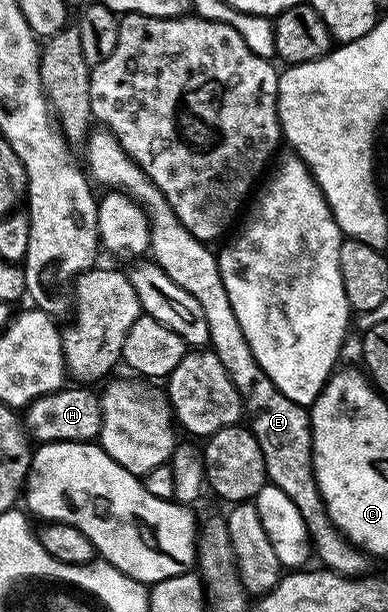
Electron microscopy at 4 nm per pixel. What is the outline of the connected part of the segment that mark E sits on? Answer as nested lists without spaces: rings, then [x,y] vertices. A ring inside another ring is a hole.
[[[105,130],[91,131],[84,141],[84,147],[86,147],[86,164],[84,160],[84,168],[88,173],[89,179],[95,185],[103,184],[103,189],[124,192],[126,195],[137,199],[138,203],[142,205],[142,209],[146,212],[146,219],[150,221],[150,247],[148,252],[152,260],[158,264],[161,270],[164,270],[165,274],[168,274],[168,277],[172,278],[172,282],[176,282],[177,286],[186,290],[188,294],[192,294],[192,297],[196,298],[197,302],[200,302],[200,307],[204,310],[204,315],[208,322],[208,330],[210,331],[209,347],[216,354],[216,358],[220,358],[220,362],[224,362],[224,370],[228,370],[228,378],[232,378],[232,386],[236,386],[236,390],[240,394],[245,419],[247,421],[250,419],[248,421],[249,430],[256,438],[256,443],[260,446],[260,454],[264,454],[266,479],[269,483],[275,484],[280,490],[284,490],[284,494],[288,494],[288,498],[292,501],[292,506],[296,506],[296,510],[300,510],[300,518],[304,518],[304,526],[310,536],[310,546],[313,555],[315,557],[318,555],[318,560],[322,563],[319,565],[325,571],[335,572],[341,576],[367,575],[371,571],[371,557],[363,552],[361,548],[357,548],[355,544],[350,543],[343,536],[342,531],[334,525],[332,518],[328,518],[326,513],[326,507],[314,477],[314,459],[312,458],[312,440],[310,438],[310,413],[303,405],[292,402],[292,398],[284,395],[272,382],[272,378],[268,378],[268,374],[264,374],[264,370],[260,370],[260,366],[248,346],[248,338],[244,338],[244,330],[240,330],[240,322],[236,322],[236,310],[232,310],[232,302],[228,302],[228,290],[224,290],[224,282],[220,278],[217,255],[213,251],[209,252],[206,249],[209,247],[203,241],[196,239],[182,225],[180,218],[176,218],[172,206],[168,206],[164,194],[160,194],[158,187],[147,178],[144,170],[140,170],[137,162],[130,159],[129,154],[122,149],[120,142],[111,132]]]

